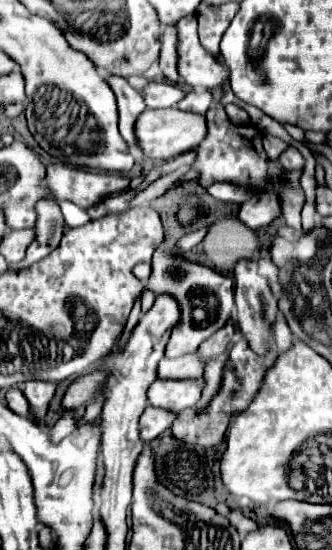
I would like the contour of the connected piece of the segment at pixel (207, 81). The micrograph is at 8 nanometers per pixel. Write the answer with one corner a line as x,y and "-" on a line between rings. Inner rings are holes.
185,16
175,24
177,28
177,68
181,78
191,88
211,90
221,86
229,72
223,64
215,62
213,56
199,44
195,16

